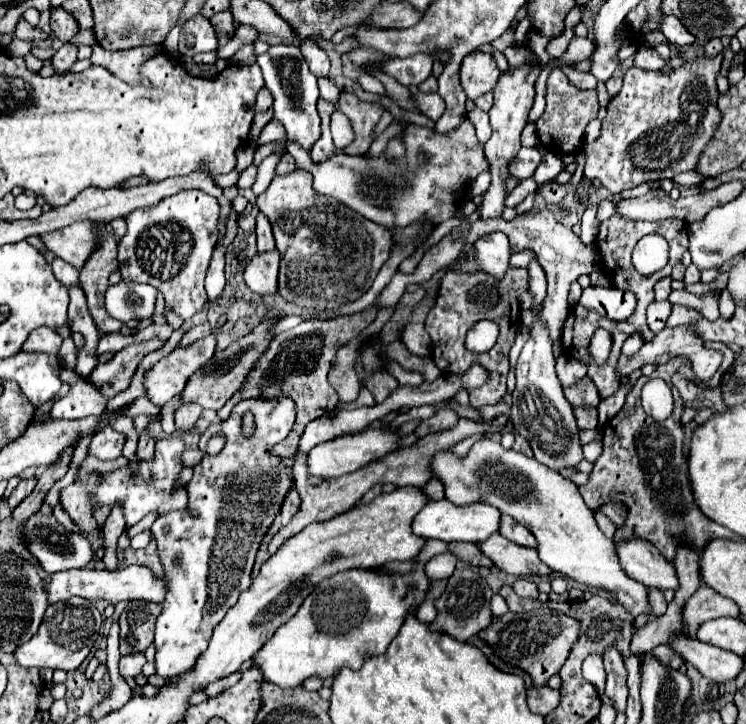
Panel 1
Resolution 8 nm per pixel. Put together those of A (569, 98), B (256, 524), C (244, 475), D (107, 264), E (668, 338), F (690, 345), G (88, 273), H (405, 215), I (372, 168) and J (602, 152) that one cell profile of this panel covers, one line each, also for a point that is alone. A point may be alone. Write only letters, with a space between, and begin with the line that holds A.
A
B C
D G
E F
H I
J

